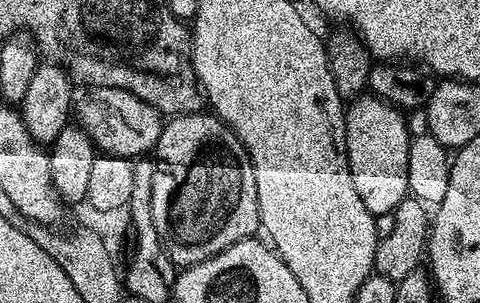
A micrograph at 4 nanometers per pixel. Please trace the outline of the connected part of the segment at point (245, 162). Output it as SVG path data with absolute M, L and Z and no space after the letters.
M189 112L169 117L163 123L160 139L154 147L154 161L154 228L158 228L164 251L176 267L193 266L210 260L218 252L242 241L243 238L253 237L261 229L258 184L254 180L252 161L238 136L215 114Z

